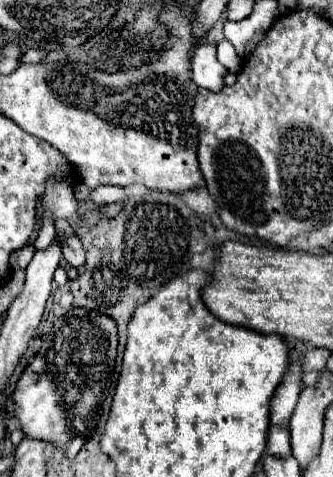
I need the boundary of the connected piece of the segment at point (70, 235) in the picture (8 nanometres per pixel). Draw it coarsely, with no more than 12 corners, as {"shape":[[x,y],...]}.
{"shape":[[58,228],[60,248],[72,266],[84,264],[84,248],[72,228]]}

